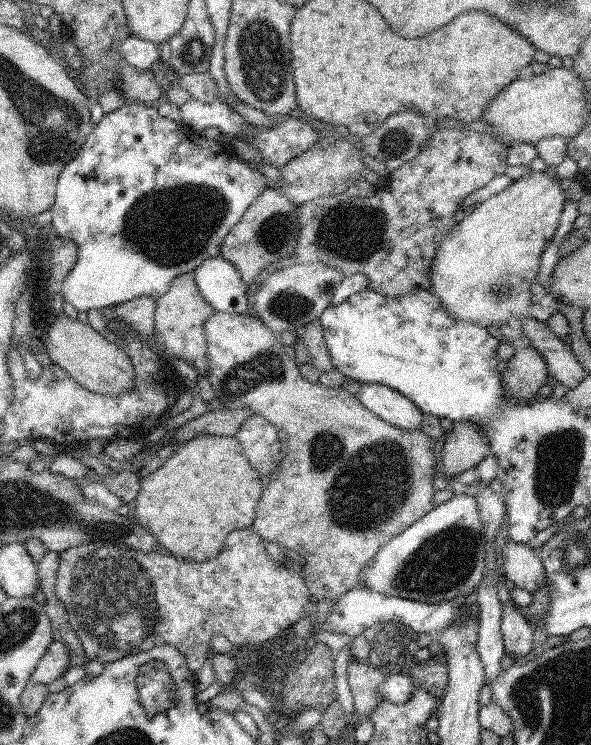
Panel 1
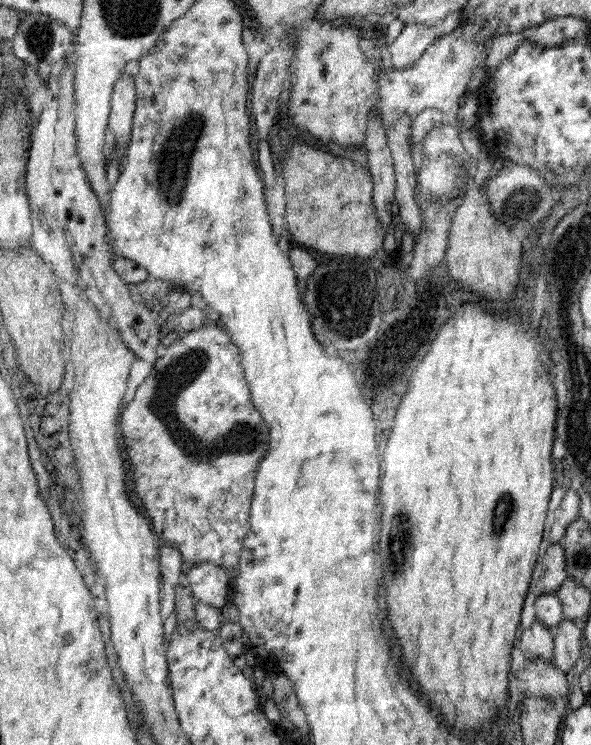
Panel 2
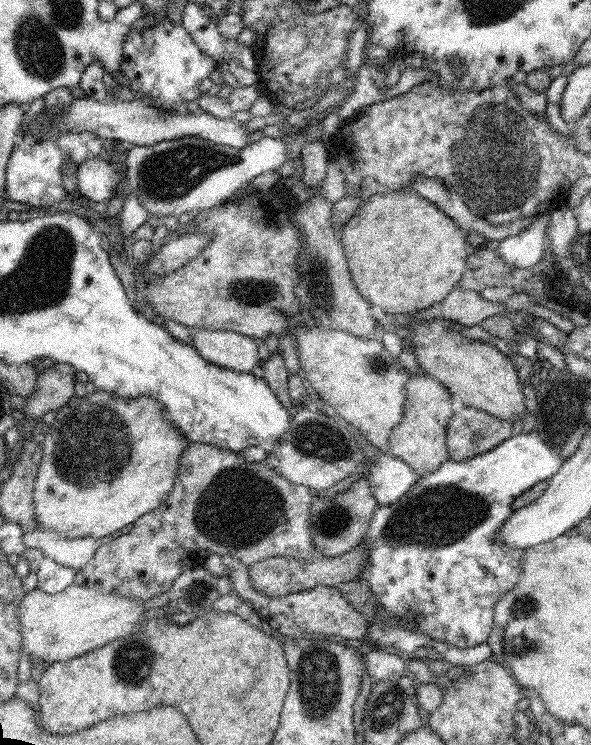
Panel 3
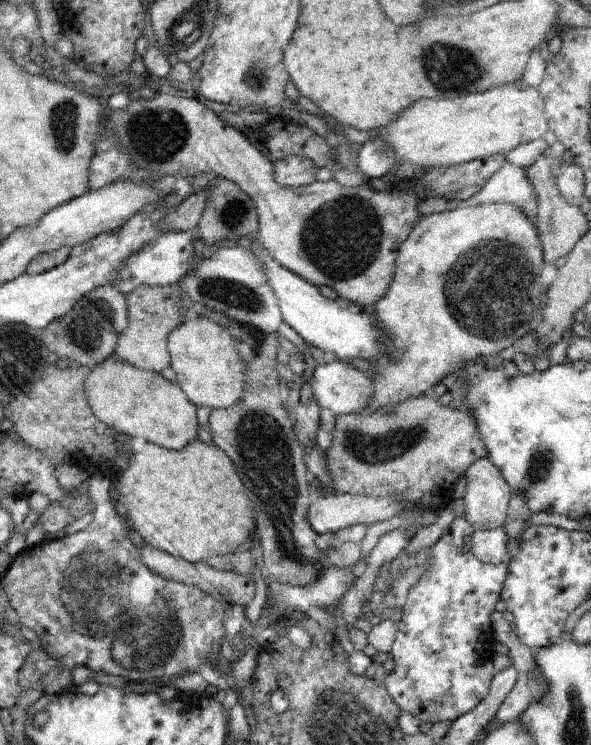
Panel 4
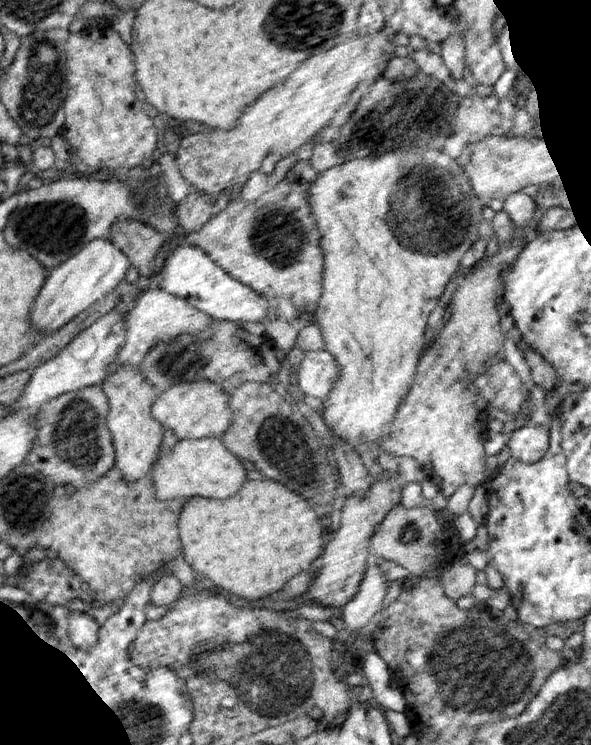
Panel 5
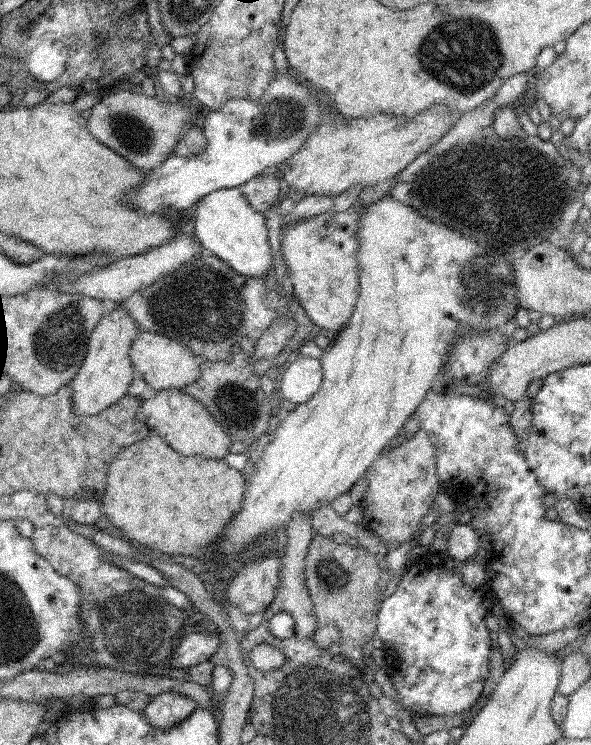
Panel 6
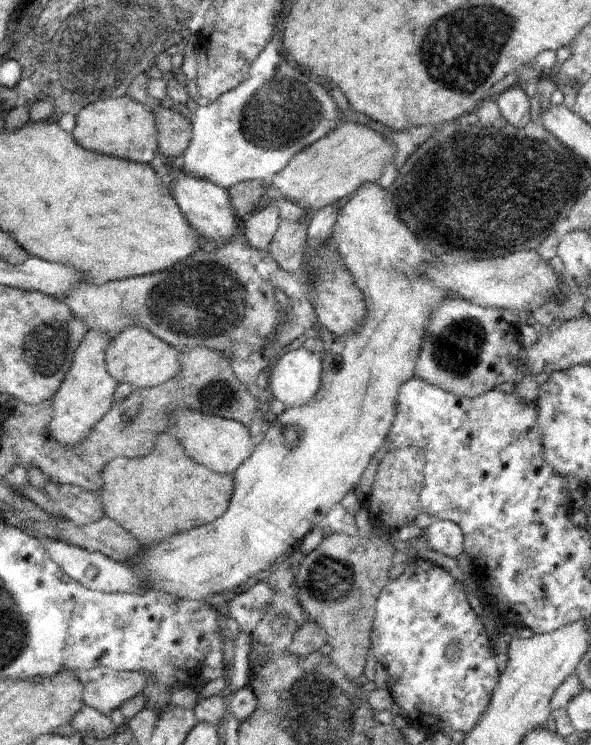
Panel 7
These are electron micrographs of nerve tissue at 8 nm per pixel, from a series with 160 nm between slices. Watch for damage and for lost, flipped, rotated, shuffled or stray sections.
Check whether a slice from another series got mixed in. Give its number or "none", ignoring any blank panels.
2

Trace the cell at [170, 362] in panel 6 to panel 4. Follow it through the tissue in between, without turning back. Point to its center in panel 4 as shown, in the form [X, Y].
[210, 370]

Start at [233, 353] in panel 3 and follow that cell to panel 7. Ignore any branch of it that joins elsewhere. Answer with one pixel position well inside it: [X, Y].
[296, 378]

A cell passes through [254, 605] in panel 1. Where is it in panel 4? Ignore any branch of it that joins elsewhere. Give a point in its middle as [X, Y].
[89, 598]

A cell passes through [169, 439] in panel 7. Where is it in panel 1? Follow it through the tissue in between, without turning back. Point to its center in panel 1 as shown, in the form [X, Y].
[207, 490]

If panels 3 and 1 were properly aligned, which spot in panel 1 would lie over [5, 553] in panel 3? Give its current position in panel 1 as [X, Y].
[577, 178]

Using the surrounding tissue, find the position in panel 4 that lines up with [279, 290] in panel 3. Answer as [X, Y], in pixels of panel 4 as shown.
[316, 454]

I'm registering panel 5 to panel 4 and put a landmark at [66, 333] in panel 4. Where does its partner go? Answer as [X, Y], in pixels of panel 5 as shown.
[72, 440]

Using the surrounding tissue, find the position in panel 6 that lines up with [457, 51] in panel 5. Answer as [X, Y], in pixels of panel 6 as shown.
[584, 157]

